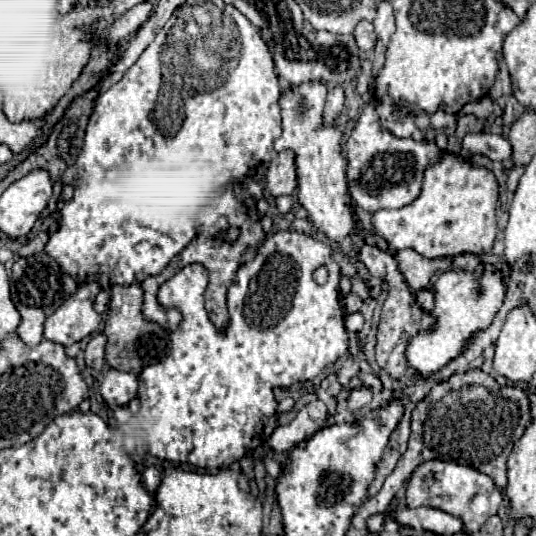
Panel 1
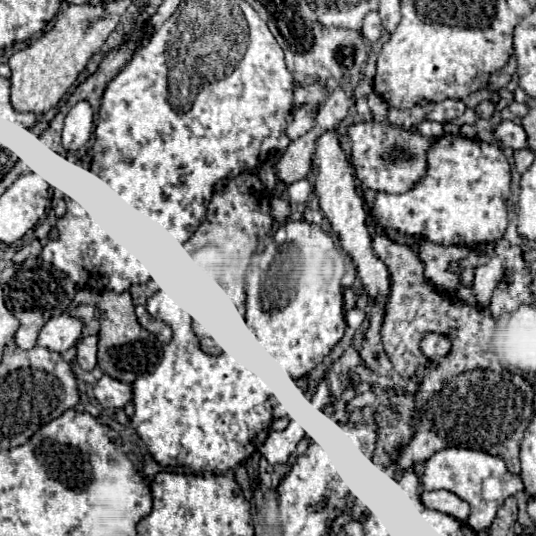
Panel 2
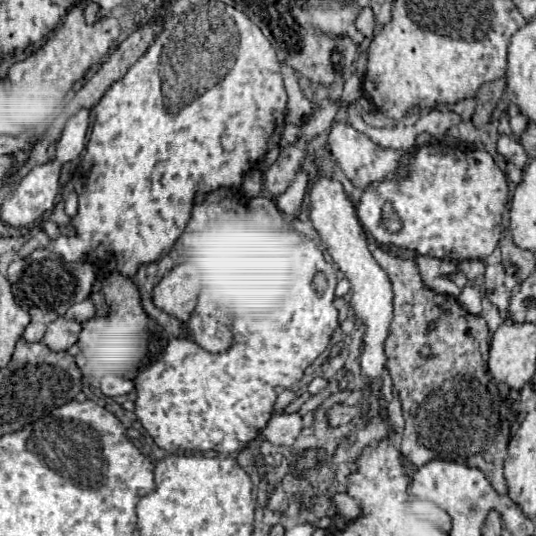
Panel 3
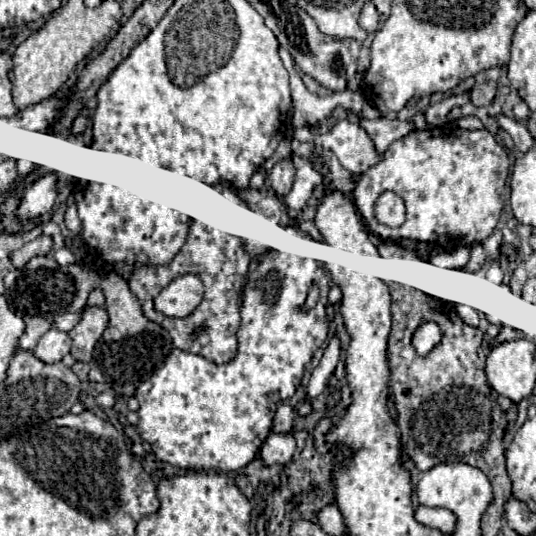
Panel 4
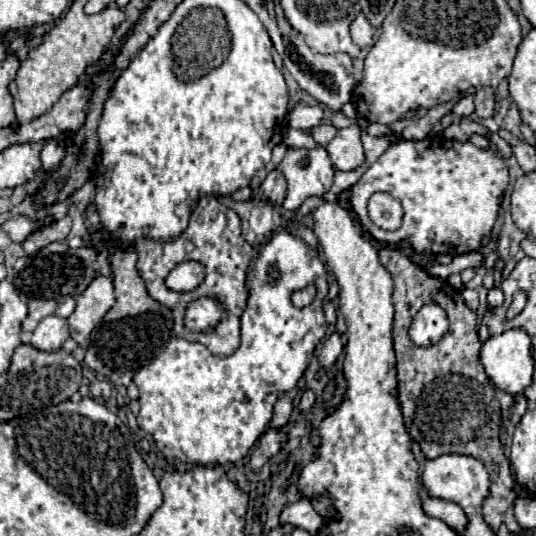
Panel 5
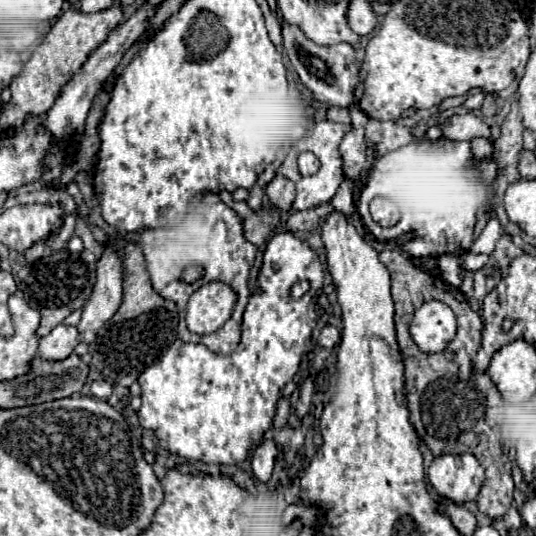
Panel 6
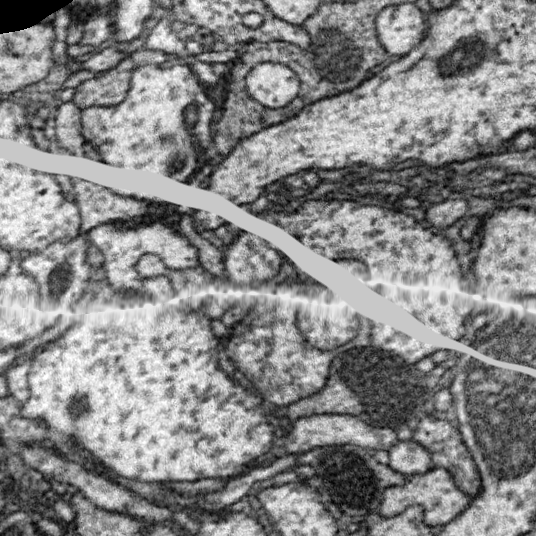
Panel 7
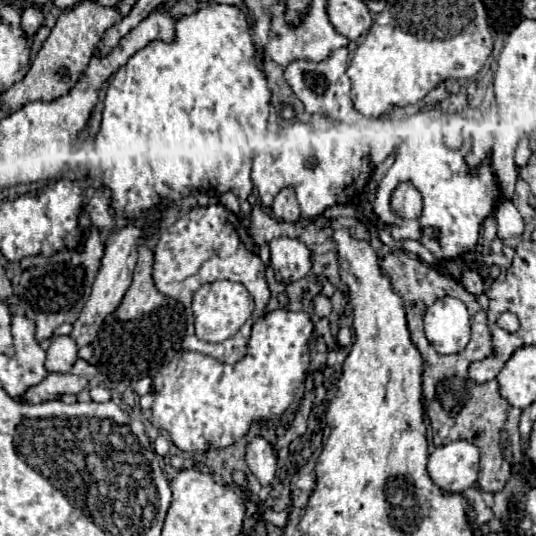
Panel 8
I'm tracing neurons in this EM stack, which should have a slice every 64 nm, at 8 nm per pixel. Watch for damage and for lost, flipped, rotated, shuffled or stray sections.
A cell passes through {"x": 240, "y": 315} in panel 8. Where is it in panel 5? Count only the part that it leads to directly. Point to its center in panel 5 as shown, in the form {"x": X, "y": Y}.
{"x": 201, "y": 316}

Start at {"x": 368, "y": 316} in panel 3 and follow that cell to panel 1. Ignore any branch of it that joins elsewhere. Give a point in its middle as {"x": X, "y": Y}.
{"x": 321, "y": 163}

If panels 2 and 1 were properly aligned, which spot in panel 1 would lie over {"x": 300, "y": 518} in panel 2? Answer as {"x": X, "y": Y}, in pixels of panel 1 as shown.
{"x": 309, "y": 508}

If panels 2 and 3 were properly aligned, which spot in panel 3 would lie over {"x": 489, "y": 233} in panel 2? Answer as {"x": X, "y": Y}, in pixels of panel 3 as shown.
{"x": 481, "y": 248}

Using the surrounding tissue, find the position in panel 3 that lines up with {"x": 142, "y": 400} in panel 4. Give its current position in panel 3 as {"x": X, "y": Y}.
{"x": 141, "y": 389}

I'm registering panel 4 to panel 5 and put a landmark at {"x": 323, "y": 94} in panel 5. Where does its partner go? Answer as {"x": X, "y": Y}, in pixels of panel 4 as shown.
{"x": 330, "y": 81}

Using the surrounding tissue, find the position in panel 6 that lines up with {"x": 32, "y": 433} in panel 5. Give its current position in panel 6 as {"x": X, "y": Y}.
{"x": 26, "y": 426}

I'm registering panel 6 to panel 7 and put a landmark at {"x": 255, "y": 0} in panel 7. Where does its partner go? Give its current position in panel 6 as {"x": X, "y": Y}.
{"x": 519, "y": 337}

